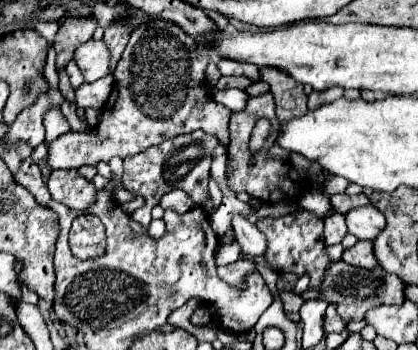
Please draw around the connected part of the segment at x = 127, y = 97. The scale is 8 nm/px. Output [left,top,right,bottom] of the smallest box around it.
[48,18,232,170]

